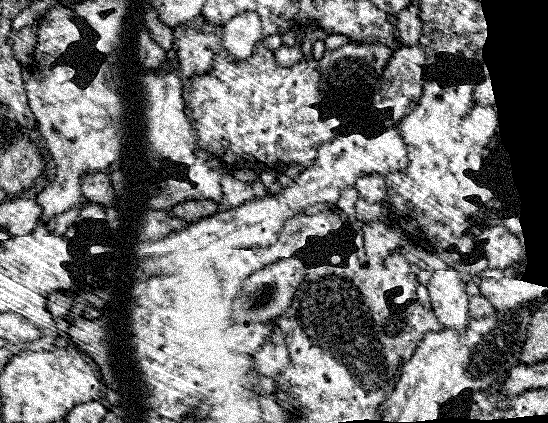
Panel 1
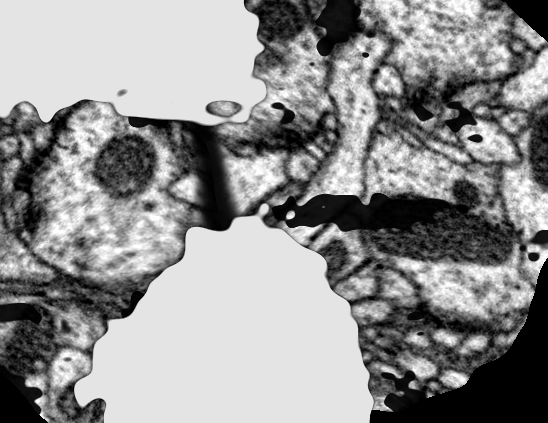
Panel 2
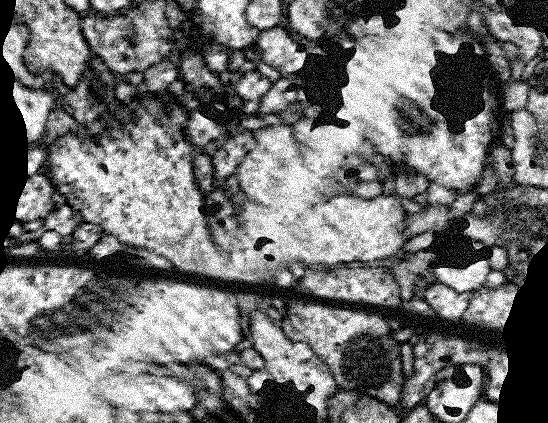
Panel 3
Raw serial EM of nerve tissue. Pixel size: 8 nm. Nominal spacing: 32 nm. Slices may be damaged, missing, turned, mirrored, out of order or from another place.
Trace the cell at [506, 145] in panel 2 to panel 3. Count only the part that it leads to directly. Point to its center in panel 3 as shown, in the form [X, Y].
[155, 394]

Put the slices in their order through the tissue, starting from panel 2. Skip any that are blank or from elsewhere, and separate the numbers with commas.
2, 1, 3

